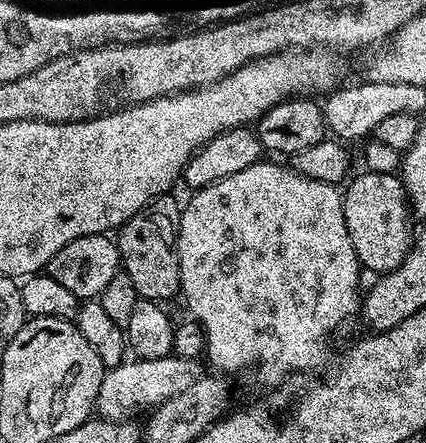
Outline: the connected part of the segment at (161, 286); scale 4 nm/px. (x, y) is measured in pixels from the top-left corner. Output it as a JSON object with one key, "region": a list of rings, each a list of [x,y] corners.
{"region":[[[171,195],[153,198],[148,205],[141,211],[134,213],[117,230],[117,244],[122,272],[127,274],[127,278],[133,283],[133,287],[138,291],[140,298],[160,303],[167,303],[167,300],[174,293],[176,296],[181,289],[179,284],[179,252],[175,249],[175,241],[179,237],[181,205],[180,202],[175,202],[173,198],[174,196]]]}

